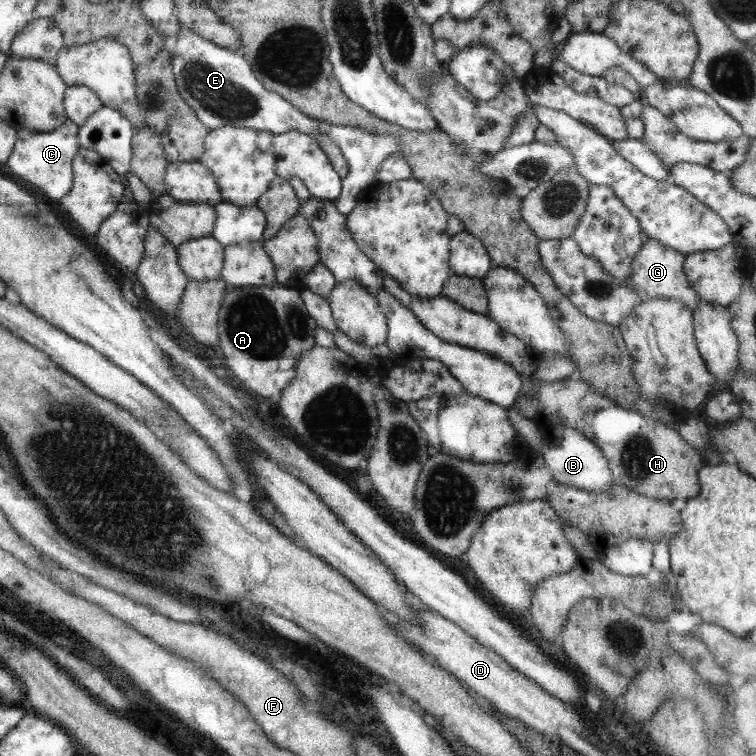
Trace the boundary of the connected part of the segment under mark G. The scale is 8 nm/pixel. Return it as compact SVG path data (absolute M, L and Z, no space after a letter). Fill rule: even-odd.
M645 238L644 245L640 247L640 251L632 263L631 282L637 288L635 291L639 296L638 305L653 298L674 298L682 300L688 309L694 311L700 302L703 302L684 272L685 257L676 250L666 249L662 243L656 240Z

